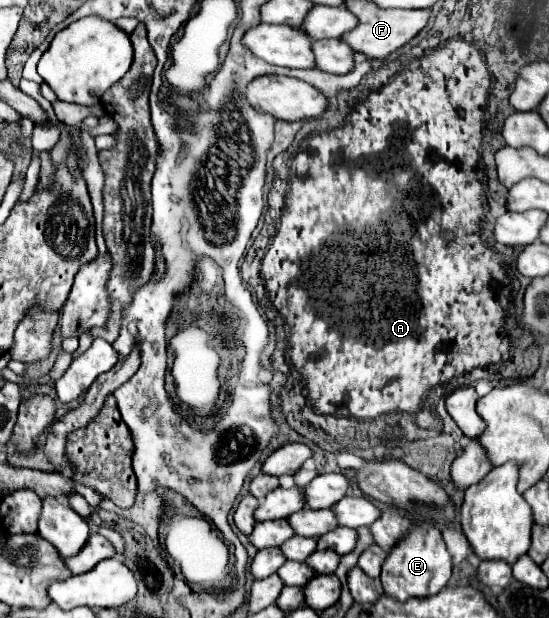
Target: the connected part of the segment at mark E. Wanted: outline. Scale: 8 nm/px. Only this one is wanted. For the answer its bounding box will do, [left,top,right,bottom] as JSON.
[382,522,452,602]

